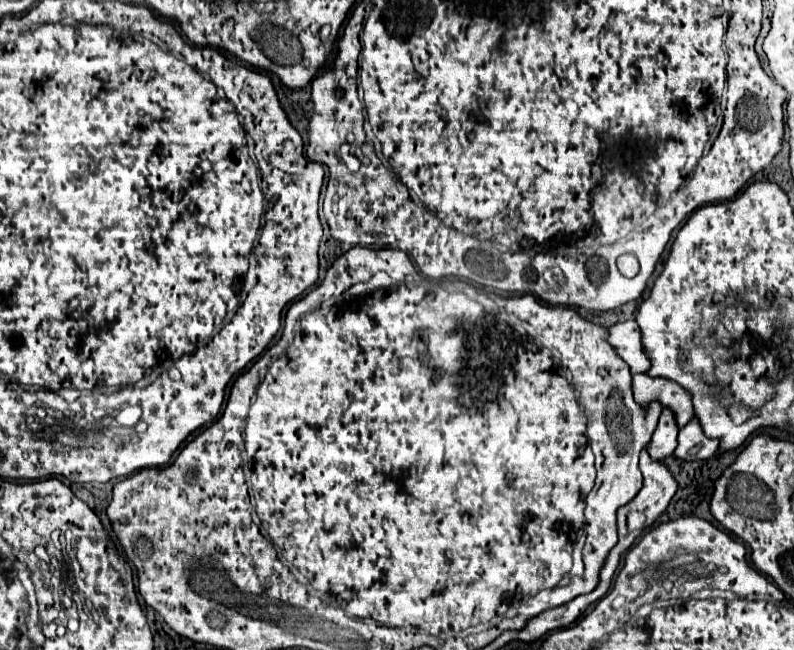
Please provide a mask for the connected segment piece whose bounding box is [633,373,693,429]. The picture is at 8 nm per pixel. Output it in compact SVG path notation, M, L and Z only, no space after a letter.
M645 373L633 375L633 395L639 405L649 405L651 401L661 401L663 409L673 409L679 429L683 429L693 419L691 397L681 385L667 379L645 377Z

